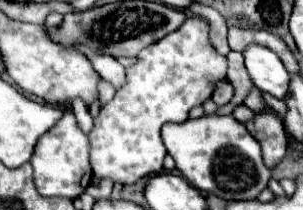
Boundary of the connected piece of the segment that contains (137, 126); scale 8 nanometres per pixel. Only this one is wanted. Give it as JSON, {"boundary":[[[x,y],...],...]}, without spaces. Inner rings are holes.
{"boundary":[[[189,16],[179,30],[147,46],[137,58],[139,62],[127,68],[127,84],[117,90],[111,102],[101,106],[95,128],[89,132],[93,174],[97,178],[111,178],[113,182],[121,184],[135,184],[139,178],[155,176],[163,170],[163,158],[167,156],[167,150],[161,140],[161,126],[167,122],[187,120],[189,110],[193,106],[201,106],[211,96],[215,80],[225,78],[227,72],[227,56],[213,48],[209,42],[209,24],[199,16]]]}

